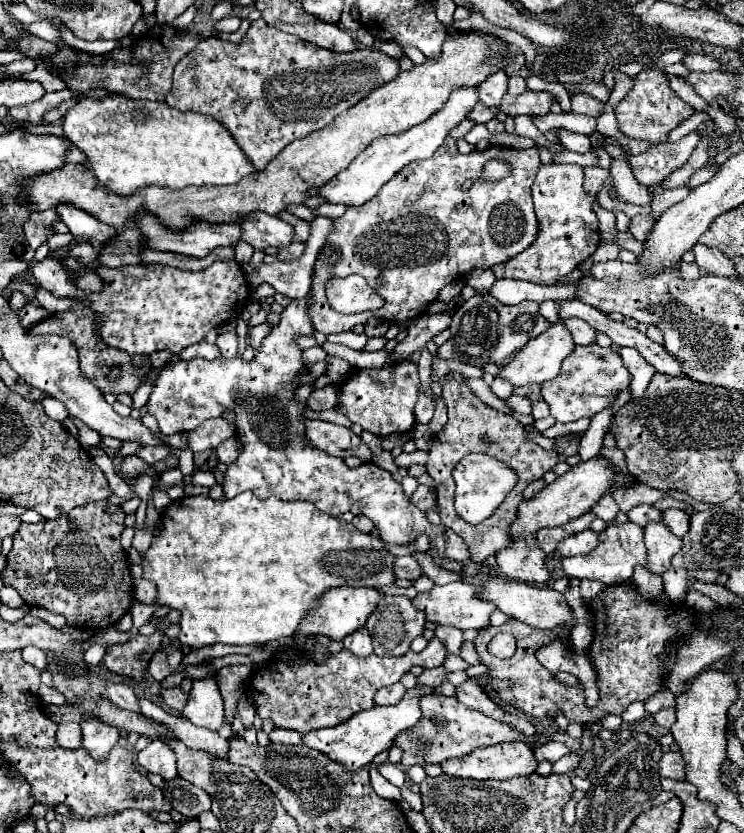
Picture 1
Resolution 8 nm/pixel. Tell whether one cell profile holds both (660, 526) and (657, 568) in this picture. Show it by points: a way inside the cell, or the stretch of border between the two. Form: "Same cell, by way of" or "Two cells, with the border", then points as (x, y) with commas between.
Same cell, by way of (662, 547)

